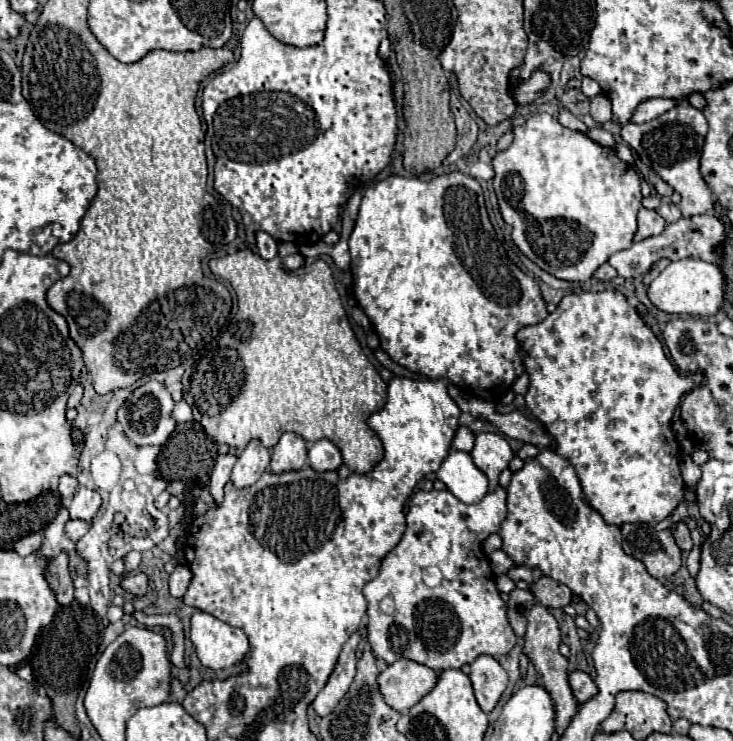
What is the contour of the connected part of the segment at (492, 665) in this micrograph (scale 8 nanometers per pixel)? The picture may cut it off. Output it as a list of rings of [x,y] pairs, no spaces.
[[[486,654],[478,656],[470,664],[470,668],[472,668],[470,680],[472,680],[472,686],[474,686],[476,700],[478,700],[478,704],[484,712],[492,712],[494,706],[498,704],[500,696],[506,690],[508,674],[498,664],[498,660],[494,660],[492,656],[486,656]]]

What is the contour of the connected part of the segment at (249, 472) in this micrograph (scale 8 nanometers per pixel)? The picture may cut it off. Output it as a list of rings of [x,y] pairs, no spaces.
[[[252,440],[240,454],[232,470],[232,484],[236,488],[252,486],[270,466],[270,452],[260,440]]]

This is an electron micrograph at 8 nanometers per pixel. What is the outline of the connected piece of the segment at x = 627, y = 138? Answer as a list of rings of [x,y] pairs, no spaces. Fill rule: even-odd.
[[[680,104],[652,122],[622,126],[624,142],[628,142],[628,146],[636,150],[640,160],[654,168],[660,178],[682,196],[680,210],[684,218],[708,214],[714,210],[714,196],[700,174],[700,152],[706,132],[708,122],[704,114],[690,104]]]

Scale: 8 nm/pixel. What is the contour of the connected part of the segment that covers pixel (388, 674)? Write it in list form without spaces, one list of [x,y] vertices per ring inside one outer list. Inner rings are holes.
[[[400,658],[390,664],[380,676],[378,684],[386,704],[398,712],[406,712],[418,700],[422,700],[438,682],[438,674],[414,660]]]

